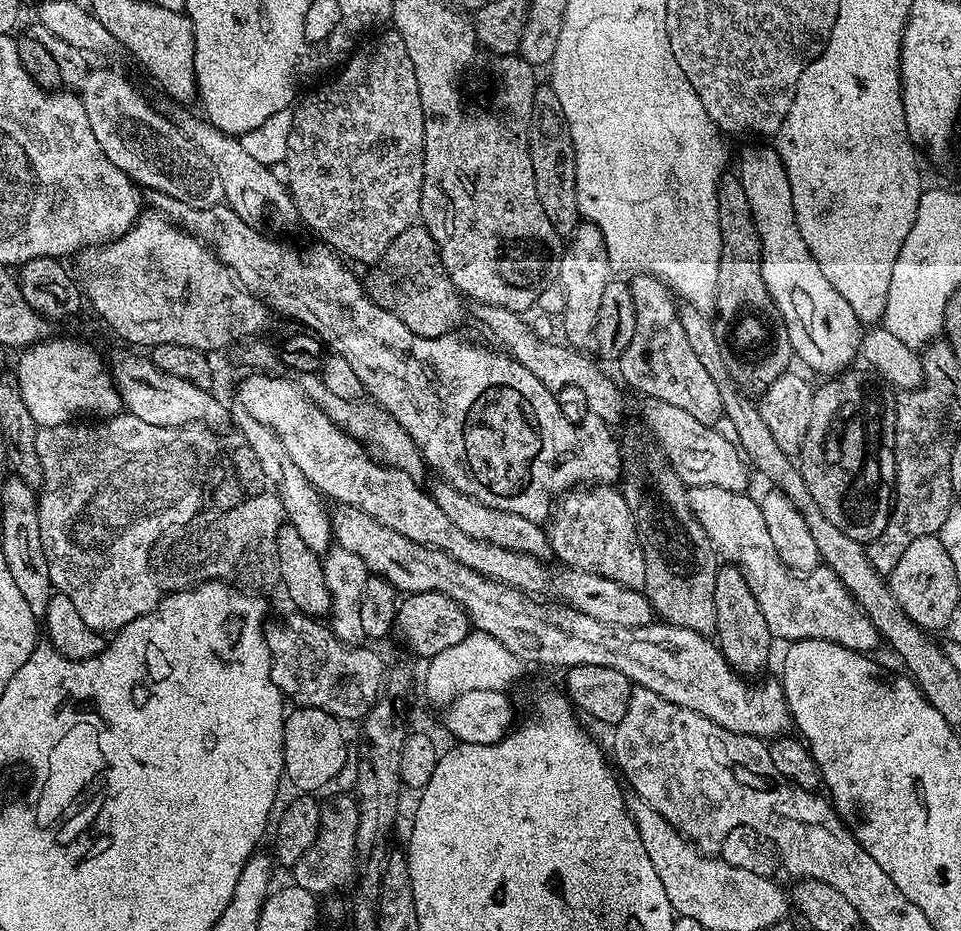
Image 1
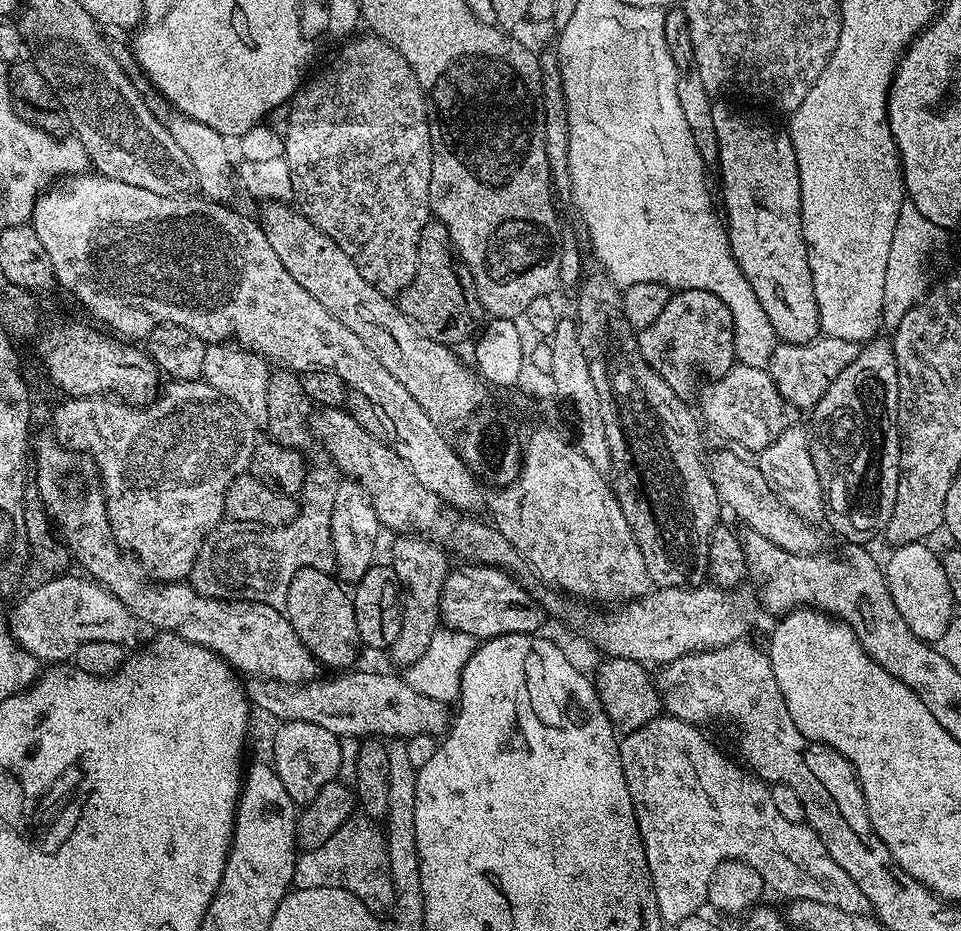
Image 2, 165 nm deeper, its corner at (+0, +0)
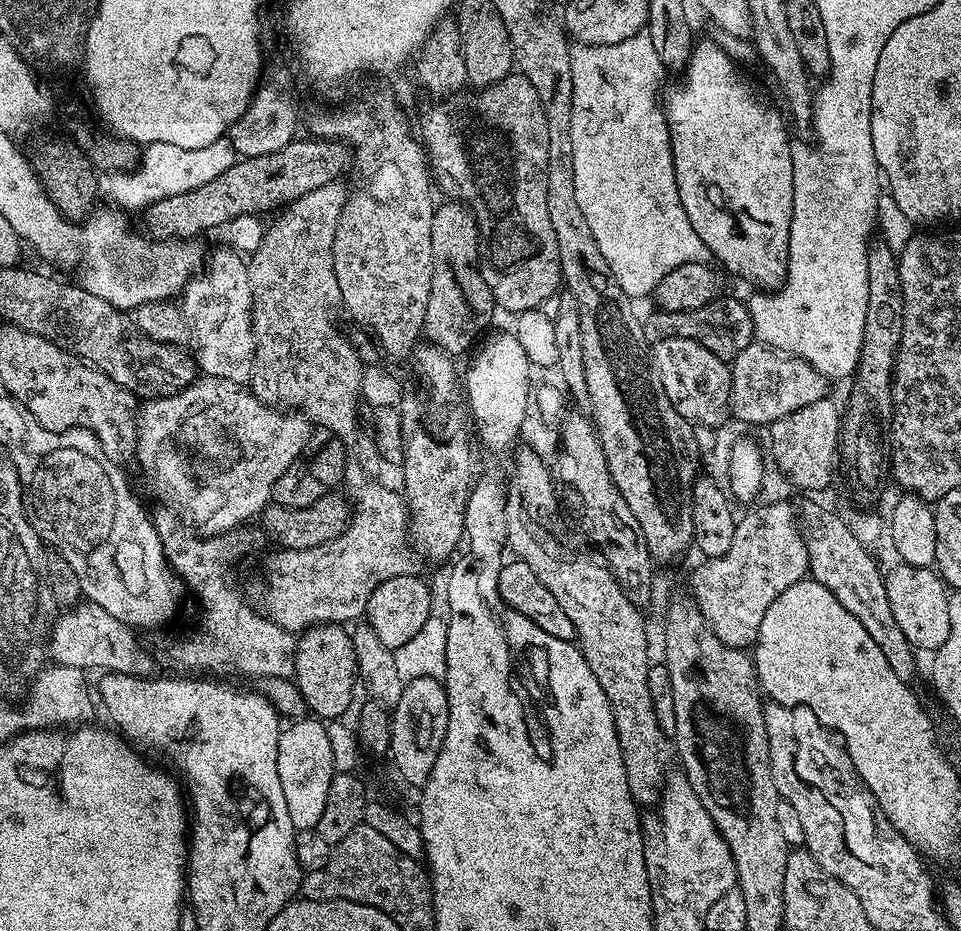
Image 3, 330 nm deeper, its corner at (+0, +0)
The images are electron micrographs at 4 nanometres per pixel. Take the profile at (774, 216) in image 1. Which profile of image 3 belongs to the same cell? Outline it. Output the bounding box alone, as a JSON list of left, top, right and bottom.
[662,40,794,290]

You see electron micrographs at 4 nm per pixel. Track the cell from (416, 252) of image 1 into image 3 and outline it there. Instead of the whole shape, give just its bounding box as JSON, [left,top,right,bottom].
[423,203,494,358]

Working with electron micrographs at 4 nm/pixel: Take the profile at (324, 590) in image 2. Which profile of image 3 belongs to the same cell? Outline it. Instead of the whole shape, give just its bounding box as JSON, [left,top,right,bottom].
[294,624,358,722]

